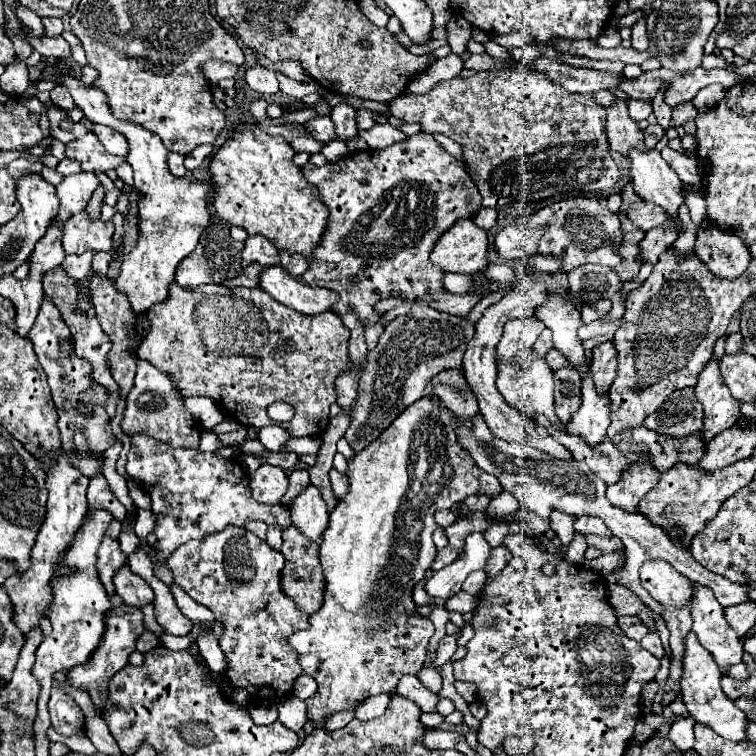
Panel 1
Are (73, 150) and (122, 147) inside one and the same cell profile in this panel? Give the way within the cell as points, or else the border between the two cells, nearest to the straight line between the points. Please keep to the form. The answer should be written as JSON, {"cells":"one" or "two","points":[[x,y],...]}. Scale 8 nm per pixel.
{"cells":"two","points":[[91,131],[99,138],[99,141],[104,145],[104,148],[106,148],[108,152],[117,155],[124,155],[125,157]]}

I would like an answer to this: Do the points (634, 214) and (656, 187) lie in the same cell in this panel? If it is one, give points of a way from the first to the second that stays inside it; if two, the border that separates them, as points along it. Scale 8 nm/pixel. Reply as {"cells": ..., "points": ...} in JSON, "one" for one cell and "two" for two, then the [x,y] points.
{"cells":"two","points":[[643,201],[652,202],[652,204],[656,204],[656,206],[662,208],[662,210],[665,211],[666,214],[671,215],[671,217],[675,221]]}

